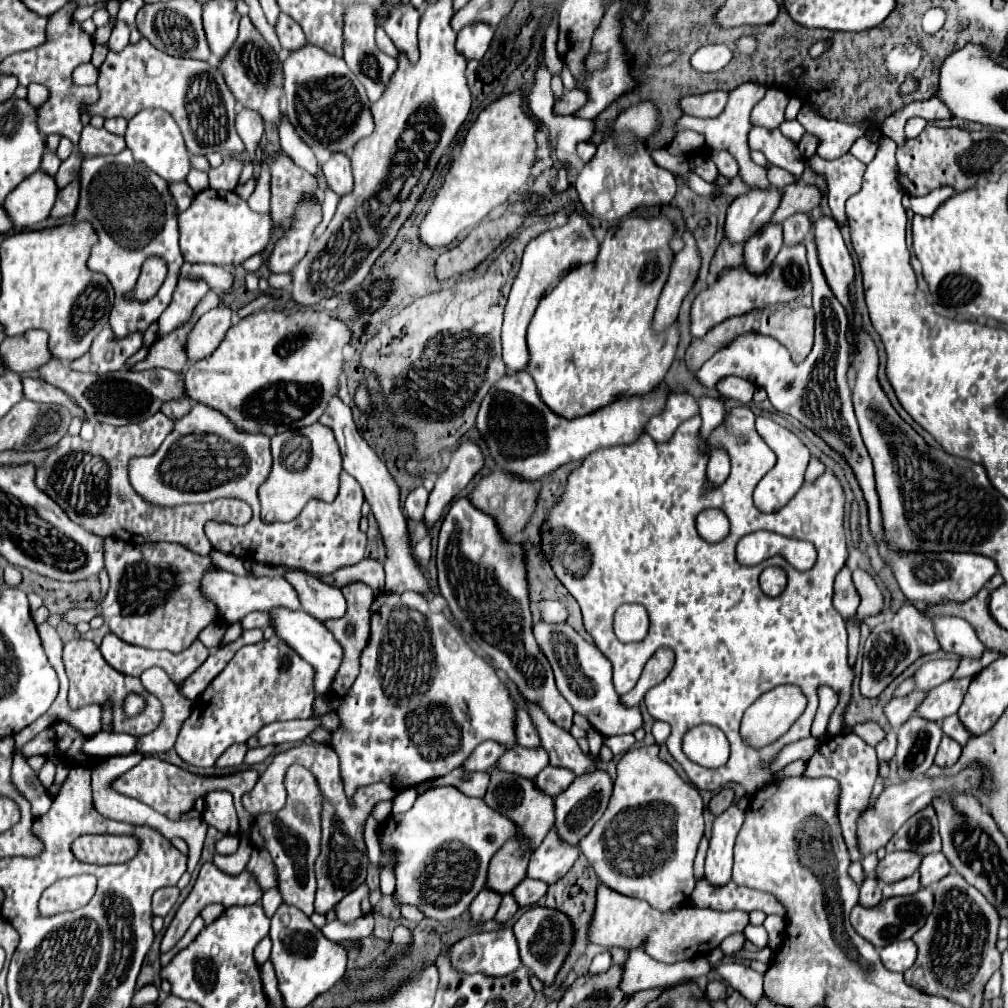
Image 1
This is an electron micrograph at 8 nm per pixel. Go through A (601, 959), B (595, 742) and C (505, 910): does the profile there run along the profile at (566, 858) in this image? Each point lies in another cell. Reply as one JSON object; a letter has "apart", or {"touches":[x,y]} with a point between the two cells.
{"A":"apart","B":"apart","C":"apart"}

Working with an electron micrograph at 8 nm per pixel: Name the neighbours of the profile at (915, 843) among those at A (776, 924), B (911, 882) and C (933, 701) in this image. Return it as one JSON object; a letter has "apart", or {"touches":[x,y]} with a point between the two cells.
{"A":"apart","B":"apart","C":"apart"}

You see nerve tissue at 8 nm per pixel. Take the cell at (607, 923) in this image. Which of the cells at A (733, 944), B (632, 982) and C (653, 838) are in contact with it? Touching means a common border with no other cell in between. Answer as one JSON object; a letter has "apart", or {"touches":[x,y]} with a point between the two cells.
{"A":{"touches":[730,935]},"B":{"touches":[660,960]},"C":{"touches":[634,897]}}

